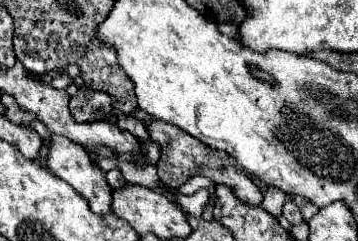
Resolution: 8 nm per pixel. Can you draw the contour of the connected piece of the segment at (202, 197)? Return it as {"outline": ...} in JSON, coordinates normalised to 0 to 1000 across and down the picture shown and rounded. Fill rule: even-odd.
{"outline":[[[553,788],[547,805],[536,805],[536,813],[508,813],[508,805],[497,805],[492,813],[492,838],[525,880],[525,888],[536,888],[536,896],[564,896],[564,871],[570,871],[570,846],[581,838],[581,788]]]}

